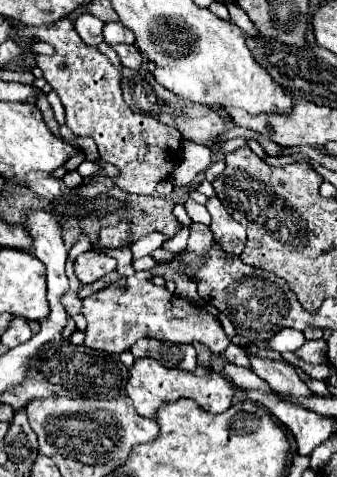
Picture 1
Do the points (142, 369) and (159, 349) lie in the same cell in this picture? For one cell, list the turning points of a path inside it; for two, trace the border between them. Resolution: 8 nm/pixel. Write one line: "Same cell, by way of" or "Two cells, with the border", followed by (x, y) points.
Two cells, with the border (136, 359), (144, 357), (154, 358), (159, 364), (167, 368), (194, 372)

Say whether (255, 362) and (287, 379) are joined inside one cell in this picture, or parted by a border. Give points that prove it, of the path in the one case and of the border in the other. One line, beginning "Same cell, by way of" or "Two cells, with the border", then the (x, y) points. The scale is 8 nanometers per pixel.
Same cell, by way of (284, 379)

